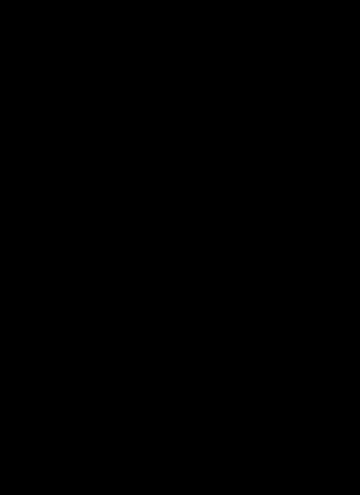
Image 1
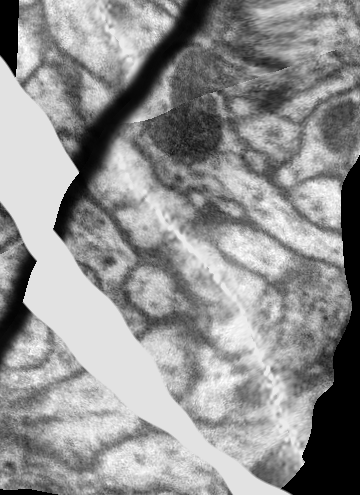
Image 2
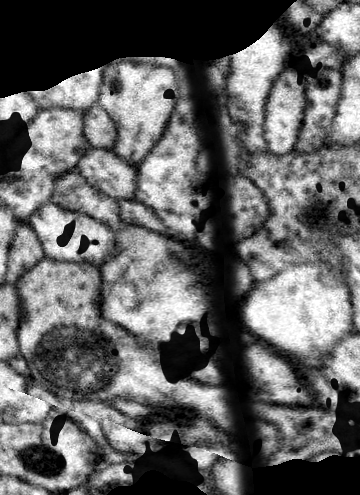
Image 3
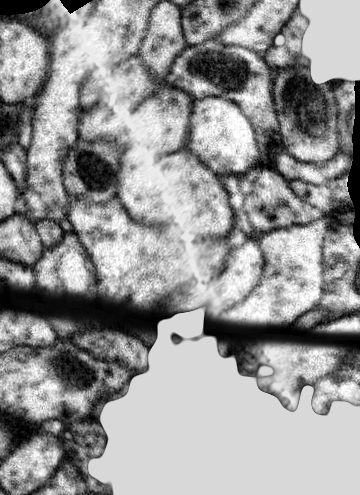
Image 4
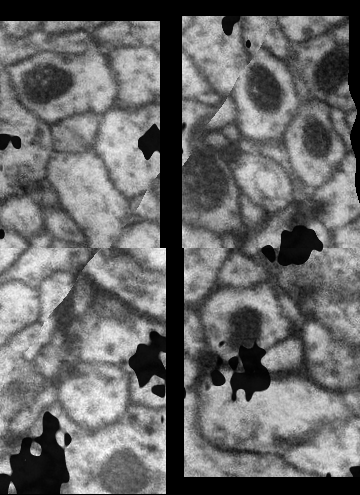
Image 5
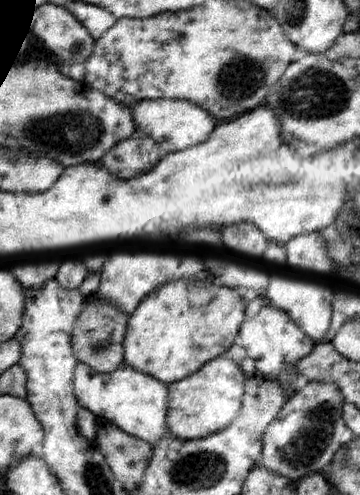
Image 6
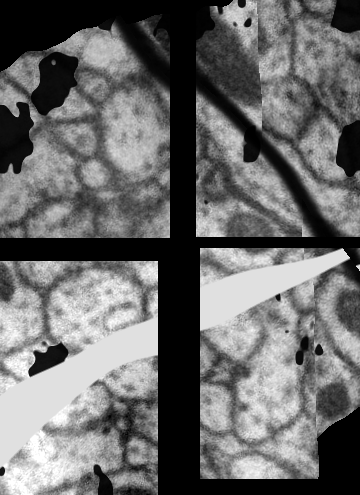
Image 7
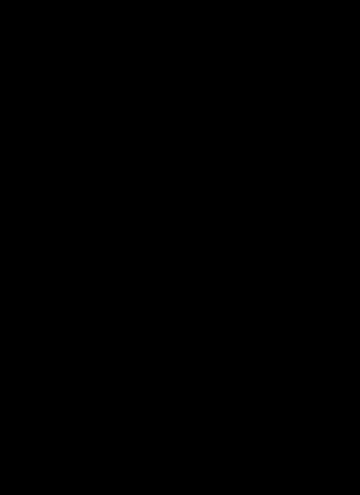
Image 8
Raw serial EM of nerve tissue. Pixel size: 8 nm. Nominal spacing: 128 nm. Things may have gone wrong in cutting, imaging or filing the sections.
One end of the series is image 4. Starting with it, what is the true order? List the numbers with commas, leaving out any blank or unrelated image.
4, 6, 7, 5, 3, 2

